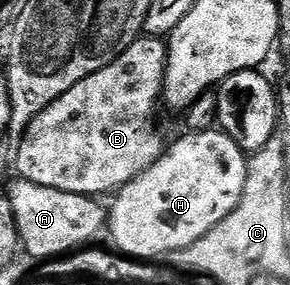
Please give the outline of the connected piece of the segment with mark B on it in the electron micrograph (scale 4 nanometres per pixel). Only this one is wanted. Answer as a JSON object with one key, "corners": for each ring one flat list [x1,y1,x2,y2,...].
{"corners":[[143,35,132,43,132,47,128,47,128,51,124,51,124,55,120,55,115,61,108,63,108,67,96,71,96,75,88,75,88,79,80,79,80,83,76,83,76,87,72,87,72,91,64,91,64,95,60,95,60,99,56,99,48,108,44,111,40,111,40,115,36,115,36,119,32,119,28,131,22,136,21,141,17,144,17,176,21,178,21,180,31,181,40,187,52,187,56,191,64,191,65,193,75,193,76,195,97,198,99,195,102,195,98,193,111,192,110,194,113,194,115,191,122,189,128,182,136,179,148,167,152,167,152,163,156,163,164,152,162,137,158,134,157,127,154,126,154,116,158,113,158,101,160,105,166,87,167,48,167,42,163,40,163,38]]}

